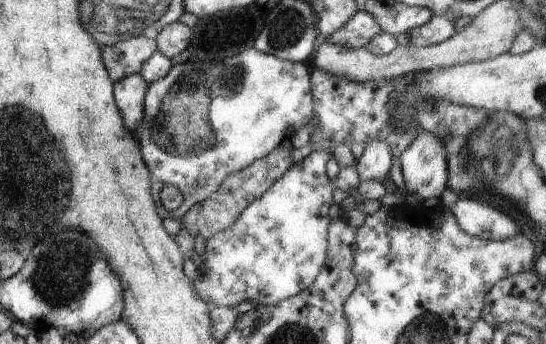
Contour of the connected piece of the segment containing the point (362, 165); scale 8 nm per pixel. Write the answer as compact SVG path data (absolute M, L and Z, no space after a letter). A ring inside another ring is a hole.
M372 138L366 145L363 155L357 159L355 168L361 181L384 181L390 175L393 164L393 151L391 147L380 138Z

